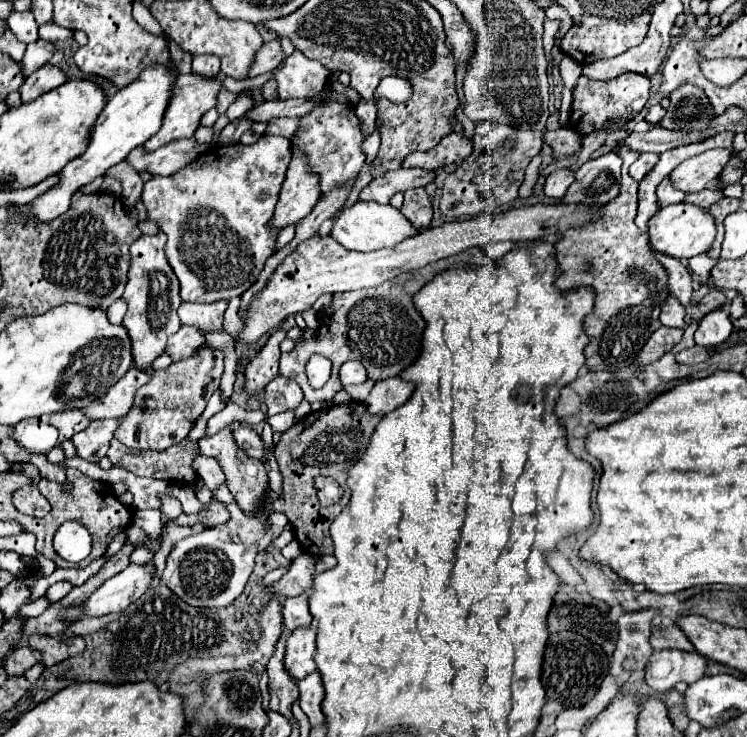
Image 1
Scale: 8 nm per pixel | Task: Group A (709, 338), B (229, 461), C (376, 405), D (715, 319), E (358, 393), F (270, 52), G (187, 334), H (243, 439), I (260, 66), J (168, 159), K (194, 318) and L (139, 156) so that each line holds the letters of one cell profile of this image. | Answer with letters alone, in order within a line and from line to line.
A D
B
C
E
F I
G
H
J L
K

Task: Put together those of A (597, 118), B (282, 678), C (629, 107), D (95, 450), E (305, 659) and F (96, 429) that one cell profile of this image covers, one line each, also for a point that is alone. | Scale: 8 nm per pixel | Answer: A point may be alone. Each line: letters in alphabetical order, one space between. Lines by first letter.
A C
B
D F
E

